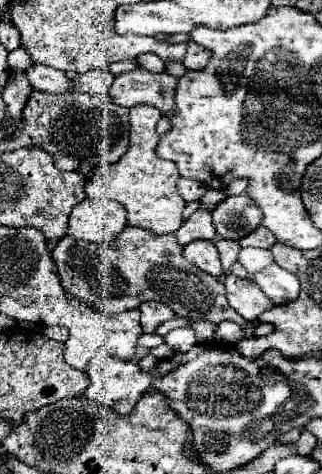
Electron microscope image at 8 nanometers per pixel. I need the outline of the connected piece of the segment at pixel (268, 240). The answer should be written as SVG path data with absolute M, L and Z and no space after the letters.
M260 225L260 229L254 229L248 237L240 239L242 247L262 247L262 249L272 249L272 245L276 243L274 233L268 231L266 227Z

